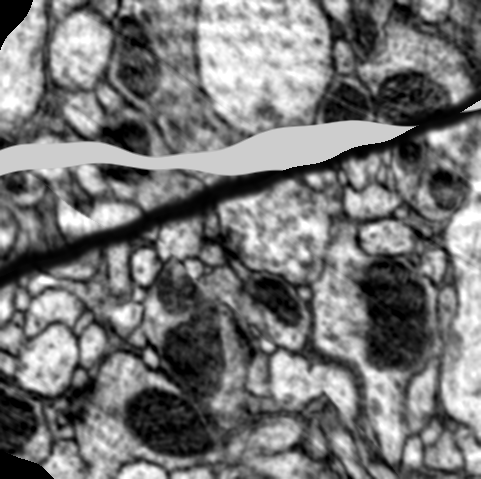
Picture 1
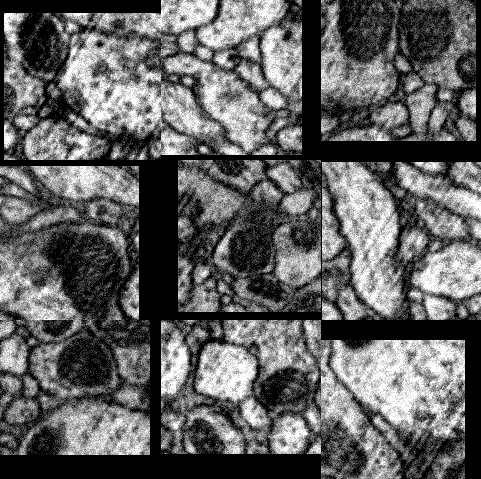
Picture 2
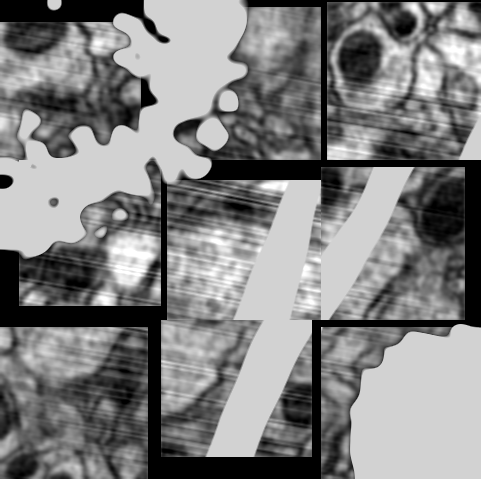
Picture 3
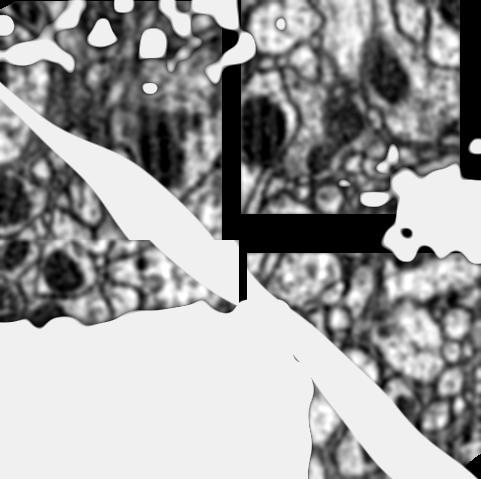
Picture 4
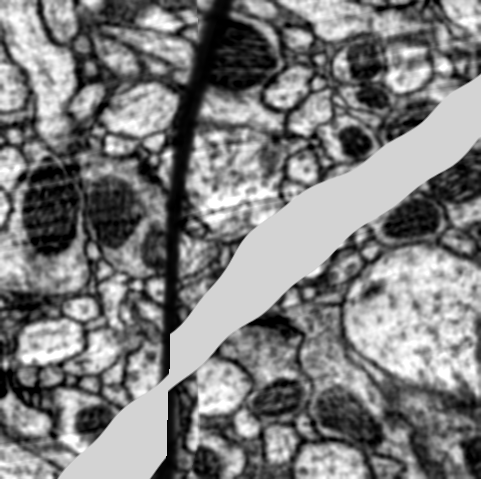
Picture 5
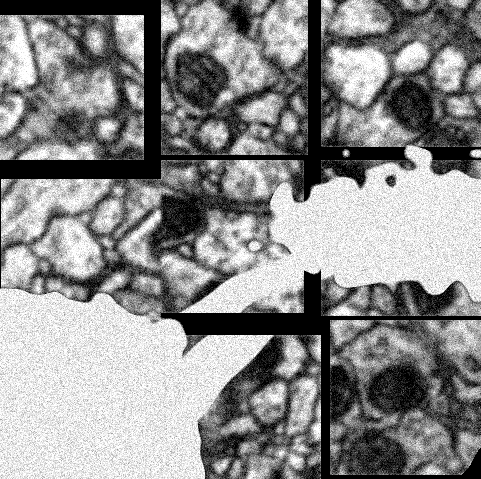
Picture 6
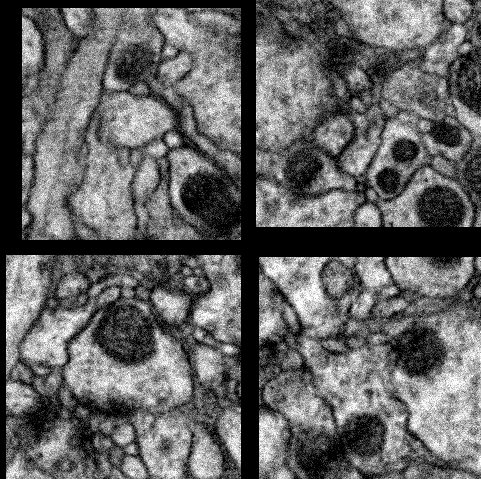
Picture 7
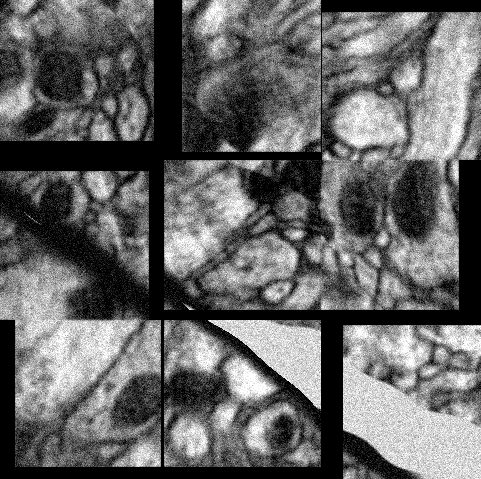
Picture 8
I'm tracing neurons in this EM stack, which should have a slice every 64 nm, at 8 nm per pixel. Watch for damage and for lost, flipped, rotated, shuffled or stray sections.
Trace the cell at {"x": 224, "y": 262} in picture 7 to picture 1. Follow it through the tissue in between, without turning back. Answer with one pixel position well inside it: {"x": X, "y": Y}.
{"x": 180, "y": 234}

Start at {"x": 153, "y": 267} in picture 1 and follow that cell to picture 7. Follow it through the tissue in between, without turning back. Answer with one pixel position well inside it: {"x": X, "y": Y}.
{"x": 173, "y": 306}

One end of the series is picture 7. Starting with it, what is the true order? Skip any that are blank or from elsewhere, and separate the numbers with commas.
7, 3, 6, 4, 8, 2, 5, 1

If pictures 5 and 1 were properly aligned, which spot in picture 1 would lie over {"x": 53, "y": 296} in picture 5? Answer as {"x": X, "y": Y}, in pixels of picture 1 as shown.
{"x": 94, "y": 382}

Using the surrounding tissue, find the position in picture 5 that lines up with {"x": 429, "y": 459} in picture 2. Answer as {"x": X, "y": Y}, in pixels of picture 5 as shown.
{"x": 450, "y": 436}

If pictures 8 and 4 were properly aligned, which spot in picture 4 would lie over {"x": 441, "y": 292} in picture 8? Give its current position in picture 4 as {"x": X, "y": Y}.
{"x": 449, "y": 141}

